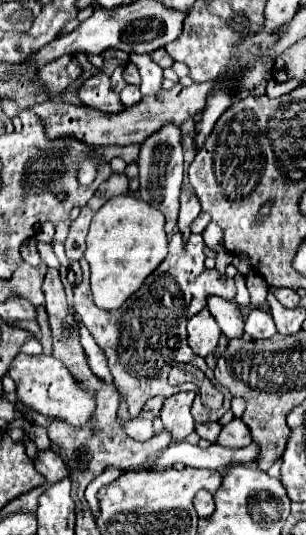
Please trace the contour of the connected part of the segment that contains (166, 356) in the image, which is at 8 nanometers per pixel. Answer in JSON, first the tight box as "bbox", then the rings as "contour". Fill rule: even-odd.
{"bbox":[75,232,236,416],"contour":[[[181,232],[169,240],[169,254],[161,266],[145,280],[119,310],[105,312],[93,304],[89,290],[89,264],[79,260],[82,282],[75,288],[75,310],[79,320],[93,334],[95,342],[105,350],[115,378],[115,386],[125,392],[129,414],[137,416],[143,404],[153,396],[169,396],[173,388],[167,382],[167,368],[175,362],[191,362],[191,348],[187,344],[187,320],[205,308],[207,296],[221,296],[233,300],[236,286],[233,279],[225,280],[217,270],[203,266],[203,236],[191,234],[185,242]]]}

